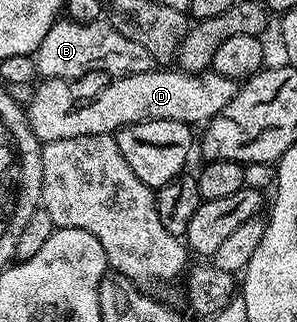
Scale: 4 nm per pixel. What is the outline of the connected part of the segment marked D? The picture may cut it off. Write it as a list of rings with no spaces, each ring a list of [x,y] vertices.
[[[154,67],[145,73],[129,73],[125,77],[119,77],[108,82],[90,101],[84,101],[73,94],[73,89],[68,80],[45,79],[36,86],[37,94],[27,101],[27,120],[37,140],[46,143],[53,140],[75,139],[76,136],[103,136],[116,134],[118,129],[126,129],[128,125],[134,125],[140,121],[178,121],[190,127],[204,126],[231,99],[235,99],[239,88],[238,82],[227,79],[223,75],[212,71],[203,73],[182,73],[177,67]]]

